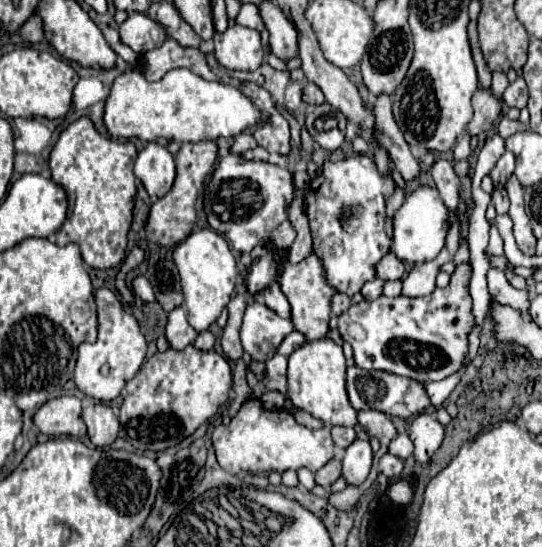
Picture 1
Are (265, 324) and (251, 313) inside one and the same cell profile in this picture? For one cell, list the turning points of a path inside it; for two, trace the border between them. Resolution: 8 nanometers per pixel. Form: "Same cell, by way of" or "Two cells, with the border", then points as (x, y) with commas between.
Same cell, by way of (258, 319)

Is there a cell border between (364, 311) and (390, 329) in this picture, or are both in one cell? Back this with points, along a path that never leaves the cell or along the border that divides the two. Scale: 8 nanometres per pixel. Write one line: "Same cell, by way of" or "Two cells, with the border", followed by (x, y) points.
Same cell, by way of (375, 323)

